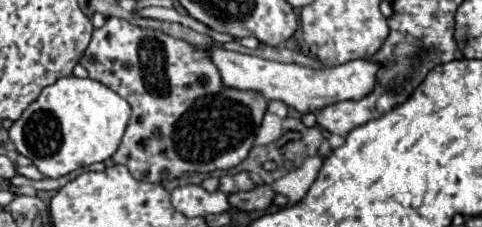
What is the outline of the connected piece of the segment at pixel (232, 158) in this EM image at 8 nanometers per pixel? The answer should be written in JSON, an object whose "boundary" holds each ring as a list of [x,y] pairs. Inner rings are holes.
{"boundary":[[[108,18],[106,24],[92,32],[92,40],[80,58],[88,76],[106,84],[120,94],[132,108],[132,116],[118,150],[112,154],[114,164],[122,164],[136,180],[160,184],[174,180],[186,172],[214,172],[238,166],[254,146],[254,136],[262,124],[268,102],[258,92],[240,92],[224,88],[216,66],[204,50],[192,48],[184,40],[176,40],[162,32],[134,26],[120,18]]]}

